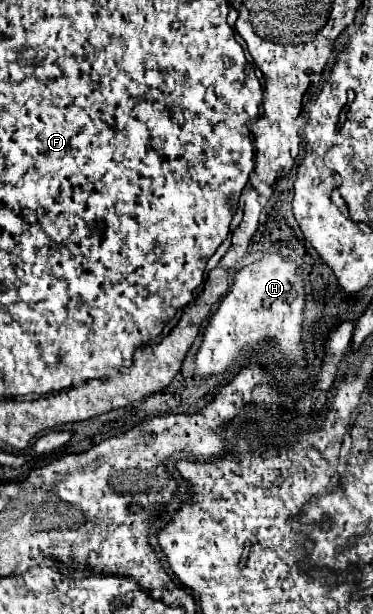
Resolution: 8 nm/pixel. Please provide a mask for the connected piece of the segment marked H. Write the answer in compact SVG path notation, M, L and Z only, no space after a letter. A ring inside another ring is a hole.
M268 253L260 261L254 261L252 265L240 269L234 277L230 293L222 299L216 315L208 323L204 331L204 341L200 345L200 351L196 355L196 373L200 377L212 375L212 373L224 373L226 363L232 363L240 355L240 345L256 345L264 339L272 339L278 343L280 351L292 357L300 367L304 367L304 349L302 349L302 309L304 309L304 295L298 291L302 289L302 279L298 275L296 263L290 259L282 259L278 253Z

